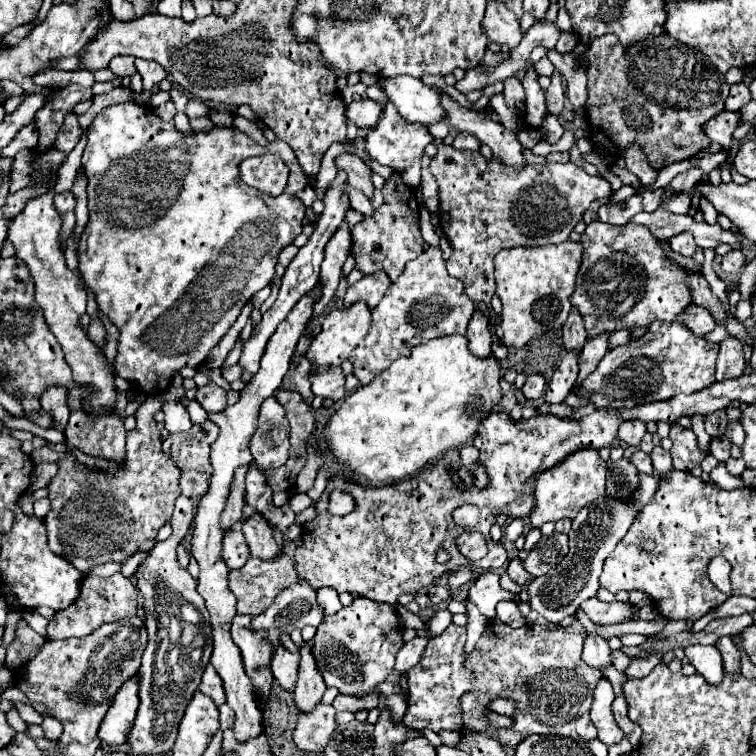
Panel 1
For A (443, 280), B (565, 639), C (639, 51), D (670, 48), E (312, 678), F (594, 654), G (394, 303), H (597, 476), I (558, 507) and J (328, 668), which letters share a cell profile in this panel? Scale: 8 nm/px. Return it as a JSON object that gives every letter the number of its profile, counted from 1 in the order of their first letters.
{"A":1,"B":2,"C":3,"D":3,"E":4,"F":5,"G":1,"H":6,"I":6,"J":7}

